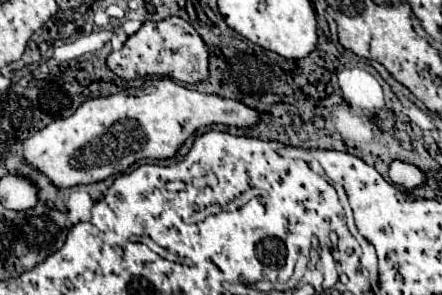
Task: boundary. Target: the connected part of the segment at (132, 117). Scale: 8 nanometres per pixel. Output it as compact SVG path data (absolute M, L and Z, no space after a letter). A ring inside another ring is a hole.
M149 80L141 88L127 88L119 94L107 98L93 98L79 106L77 112L65 120L55 120L43 130L35 132L23 142L23 160L43 172L49 182L57 188L71 188L81 184L95 184L113 174L125 172L131 164L139 160L165 160L175 156L179 146L199 128L211 124L227 124L227 126L251 126L259 122L259 112L227 98L219 98L213 94L201 94L195 90L187 90L173 80Z

